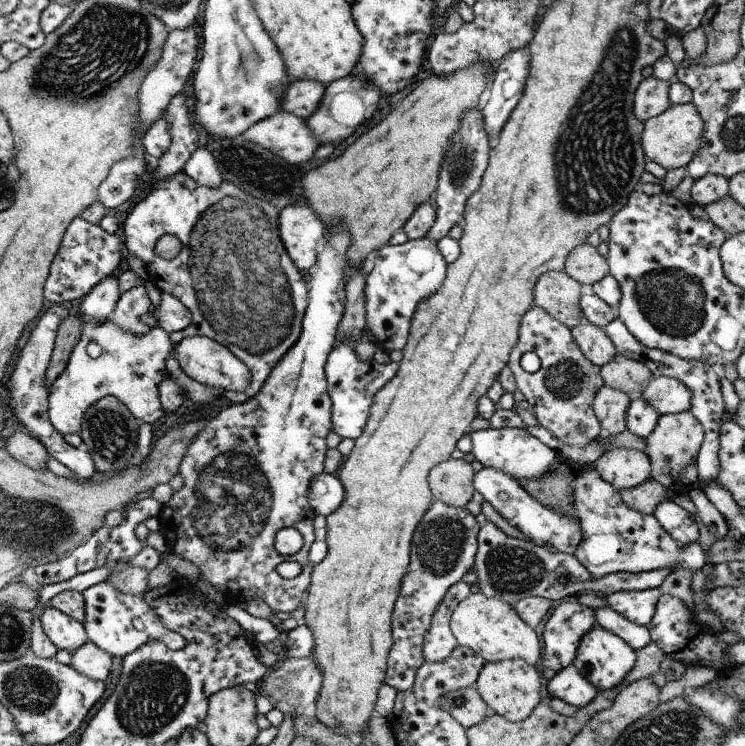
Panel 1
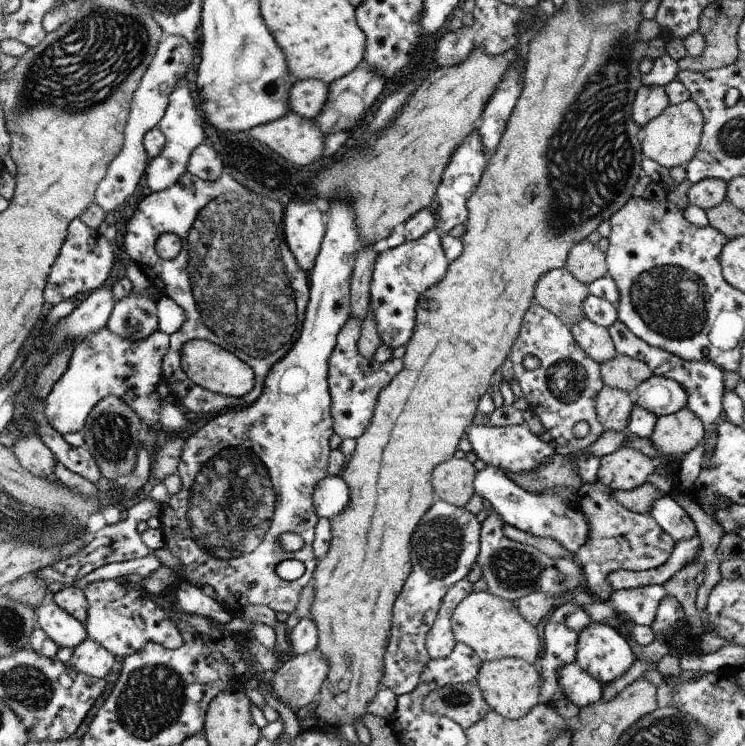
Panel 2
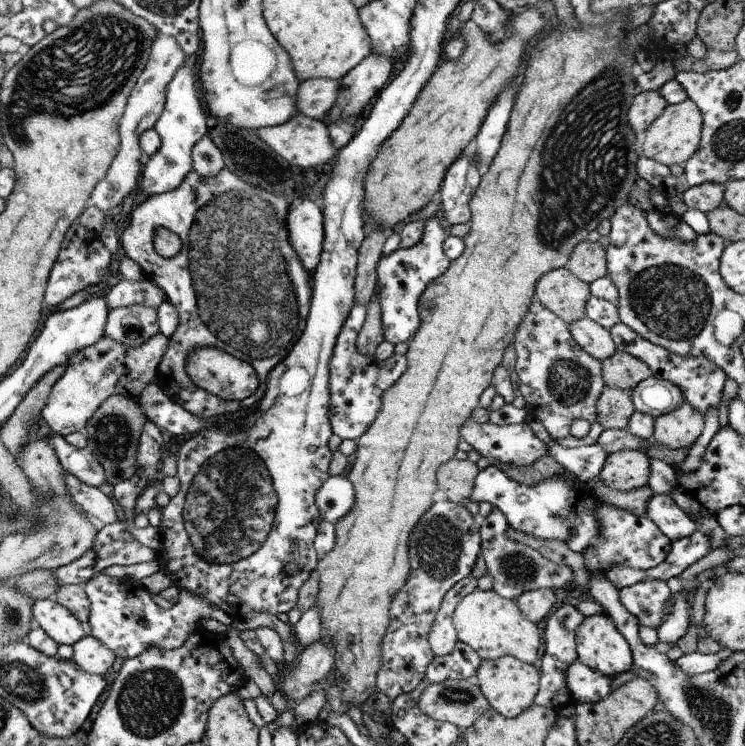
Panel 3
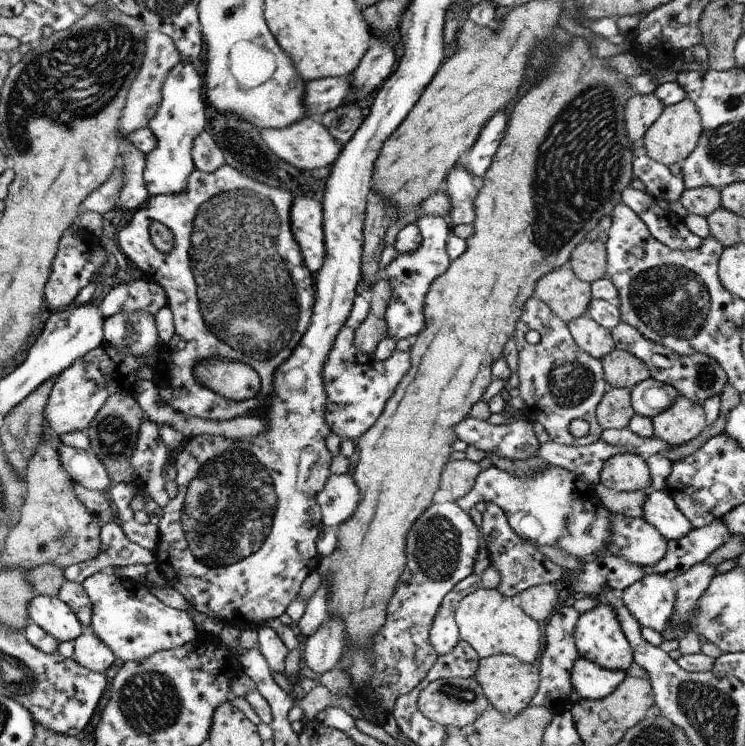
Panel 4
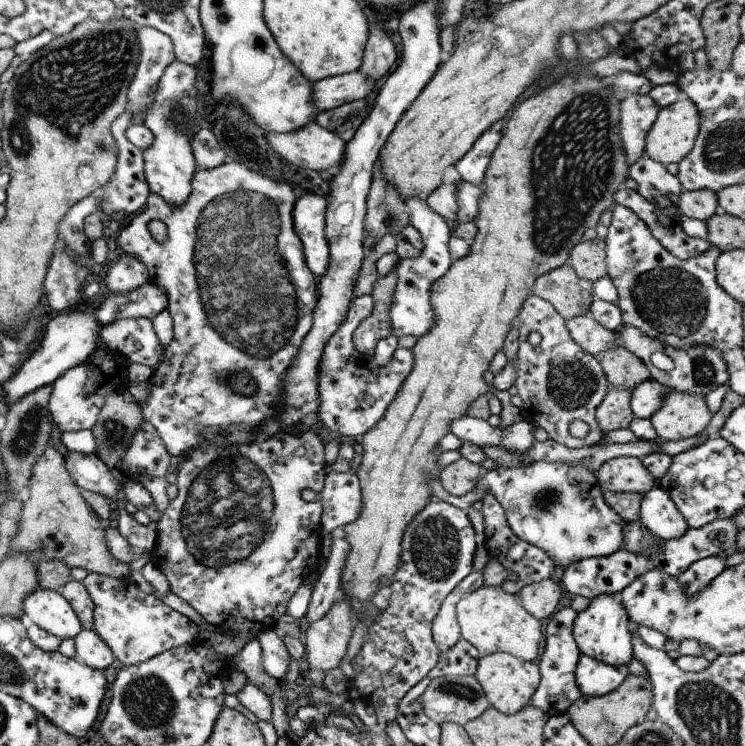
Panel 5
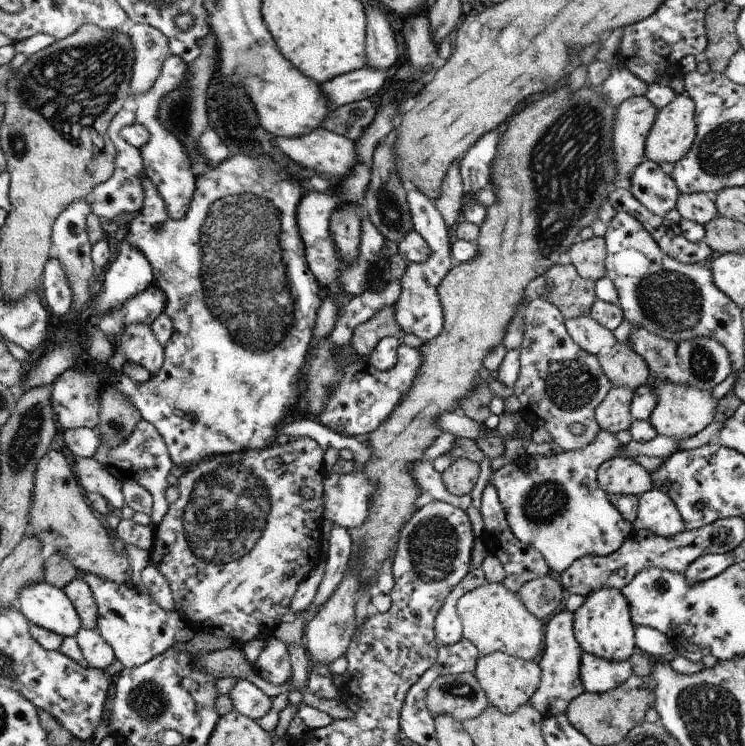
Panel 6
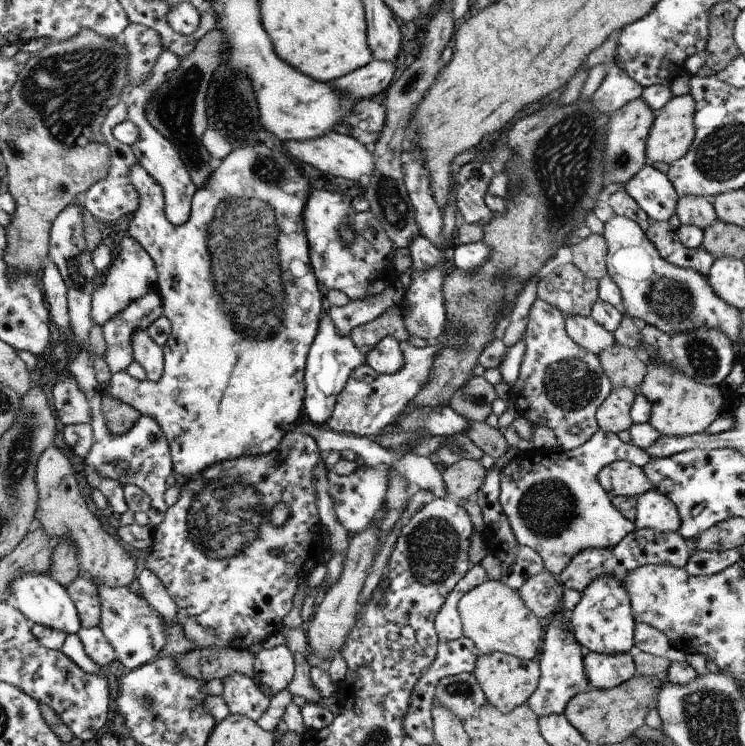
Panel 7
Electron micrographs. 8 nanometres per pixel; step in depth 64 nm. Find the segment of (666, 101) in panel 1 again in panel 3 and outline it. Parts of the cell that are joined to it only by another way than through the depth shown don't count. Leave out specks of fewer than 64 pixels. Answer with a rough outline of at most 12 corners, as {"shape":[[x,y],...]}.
{"shape":[[639,90],[628,117],[635,134],[667,108],[657,91]]}

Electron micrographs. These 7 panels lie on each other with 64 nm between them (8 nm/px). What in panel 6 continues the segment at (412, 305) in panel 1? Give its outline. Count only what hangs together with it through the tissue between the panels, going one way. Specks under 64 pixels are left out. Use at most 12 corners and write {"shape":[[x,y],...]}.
{"shape":[[407,185],[413,229],[431,253],[408,262],[394,318],[429,341],[443,329],[437,286],[458,262],[431,198]]}

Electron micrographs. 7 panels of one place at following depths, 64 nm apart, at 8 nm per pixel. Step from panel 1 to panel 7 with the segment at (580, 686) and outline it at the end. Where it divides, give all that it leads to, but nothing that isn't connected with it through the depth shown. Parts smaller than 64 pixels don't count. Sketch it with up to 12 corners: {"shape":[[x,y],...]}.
{"shape":[[585,651],[590,690],[611,689],[632,678],[633,654]]}

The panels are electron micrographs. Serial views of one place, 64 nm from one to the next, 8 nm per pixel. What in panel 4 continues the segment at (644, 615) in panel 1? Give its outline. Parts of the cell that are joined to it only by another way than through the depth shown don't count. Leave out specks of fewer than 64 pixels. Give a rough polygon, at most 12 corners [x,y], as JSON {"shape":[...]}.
{"shape":[[650,573],[620,592],[642,627],[661,634],[675,591]]}

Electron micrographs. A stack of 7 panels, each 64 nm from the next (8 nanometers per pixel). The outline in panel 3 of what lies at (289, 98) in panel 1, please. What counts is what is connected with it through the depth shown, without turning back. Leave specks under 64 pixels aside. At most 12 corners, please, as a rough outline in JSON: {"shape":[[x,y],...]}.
{"shape":[[307,79],[299,85],[299,113],[323,121],[340,80]]}

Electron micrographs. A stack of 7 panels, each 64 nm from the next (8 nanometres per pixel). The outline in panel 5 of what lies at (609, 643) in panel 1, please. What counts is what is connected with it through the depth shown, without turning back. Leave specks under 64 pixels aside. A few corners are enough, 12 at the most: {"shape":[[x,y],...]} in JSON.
{"shape":[[600,595],[577,613],[582,655],[610,666],[633,656],[620,596]]}

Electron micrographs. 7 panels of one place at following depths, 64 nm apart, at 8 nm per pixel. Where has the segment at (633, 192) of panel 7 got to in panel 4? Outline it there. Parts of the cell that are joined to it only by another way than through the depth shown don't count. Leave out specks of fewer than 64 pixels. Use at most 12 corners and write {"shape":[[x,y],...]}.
{"shape":[[648,155],[634,158],[644,191],[669,203],[686,189],[681,176]]}

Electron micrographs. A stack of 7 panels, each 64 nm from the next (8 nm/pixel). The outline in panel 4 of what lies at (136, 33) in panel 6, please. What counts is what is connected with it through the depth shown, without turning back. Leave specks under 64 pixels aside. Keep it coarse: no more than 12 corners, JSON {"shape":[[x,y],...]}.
{"shape":[[146,34],[147,52],[120,118],[121,134],[148,127],[167,74],[181,61],[174,41]]}

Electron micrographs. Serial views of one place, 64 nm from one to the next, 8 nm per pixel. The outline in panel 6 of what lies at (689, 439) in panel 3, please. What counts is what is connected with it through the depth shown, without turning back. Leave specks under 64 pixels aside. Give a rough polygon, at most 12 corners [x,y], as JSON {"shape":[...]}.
{"shape":[[652,376],[649,421],[658,435],[687,439],[712,423],[711,391]]}

